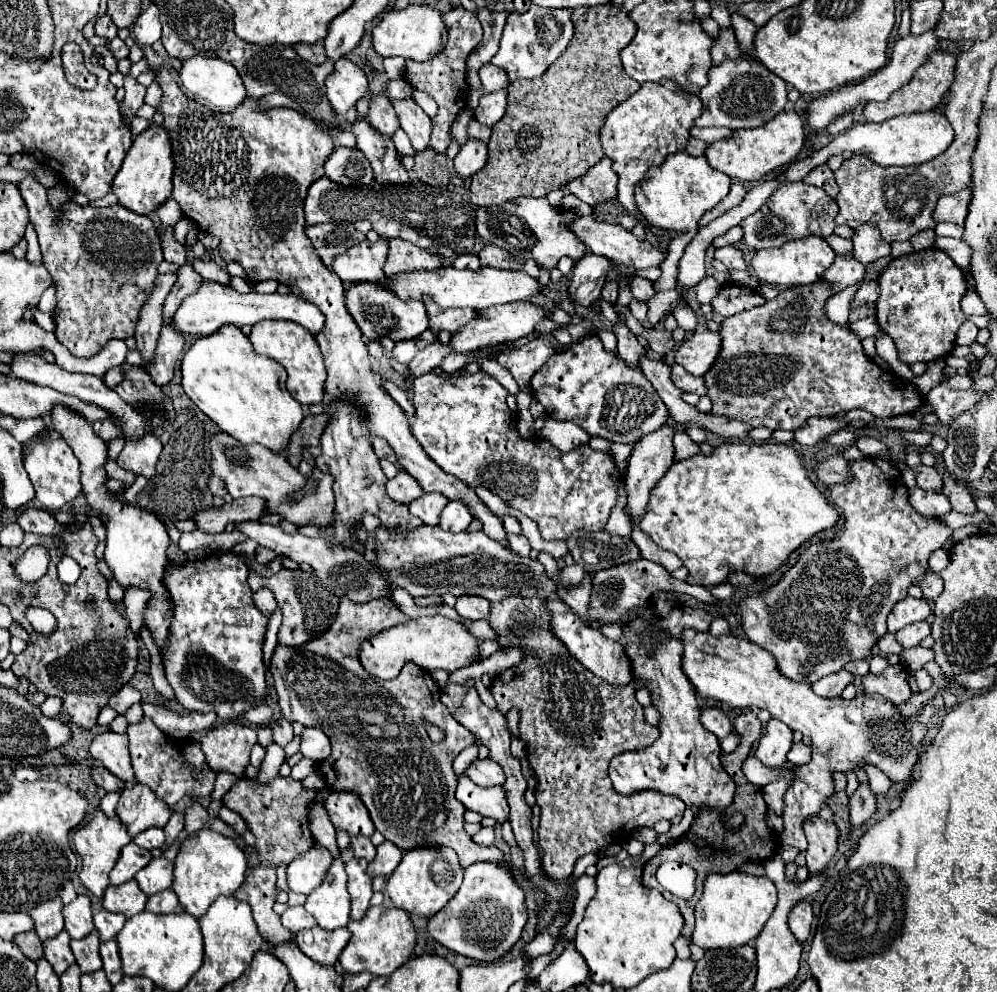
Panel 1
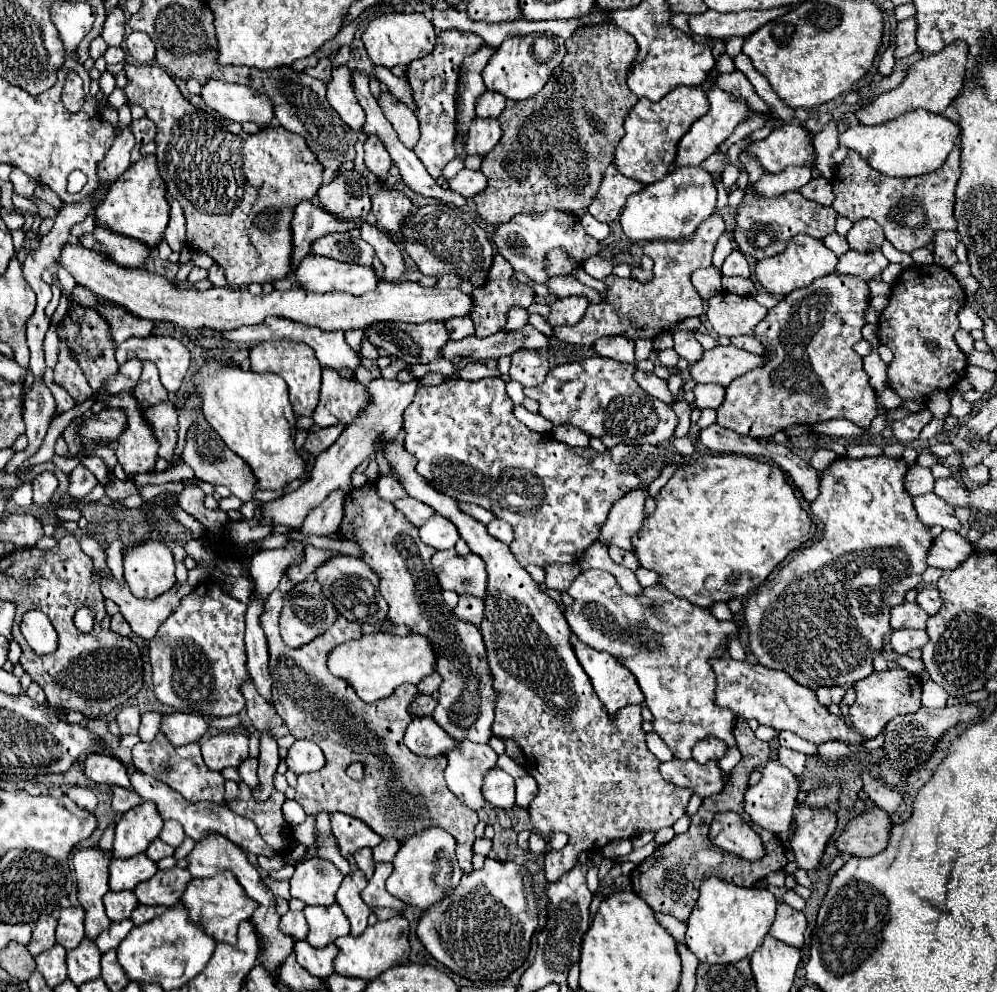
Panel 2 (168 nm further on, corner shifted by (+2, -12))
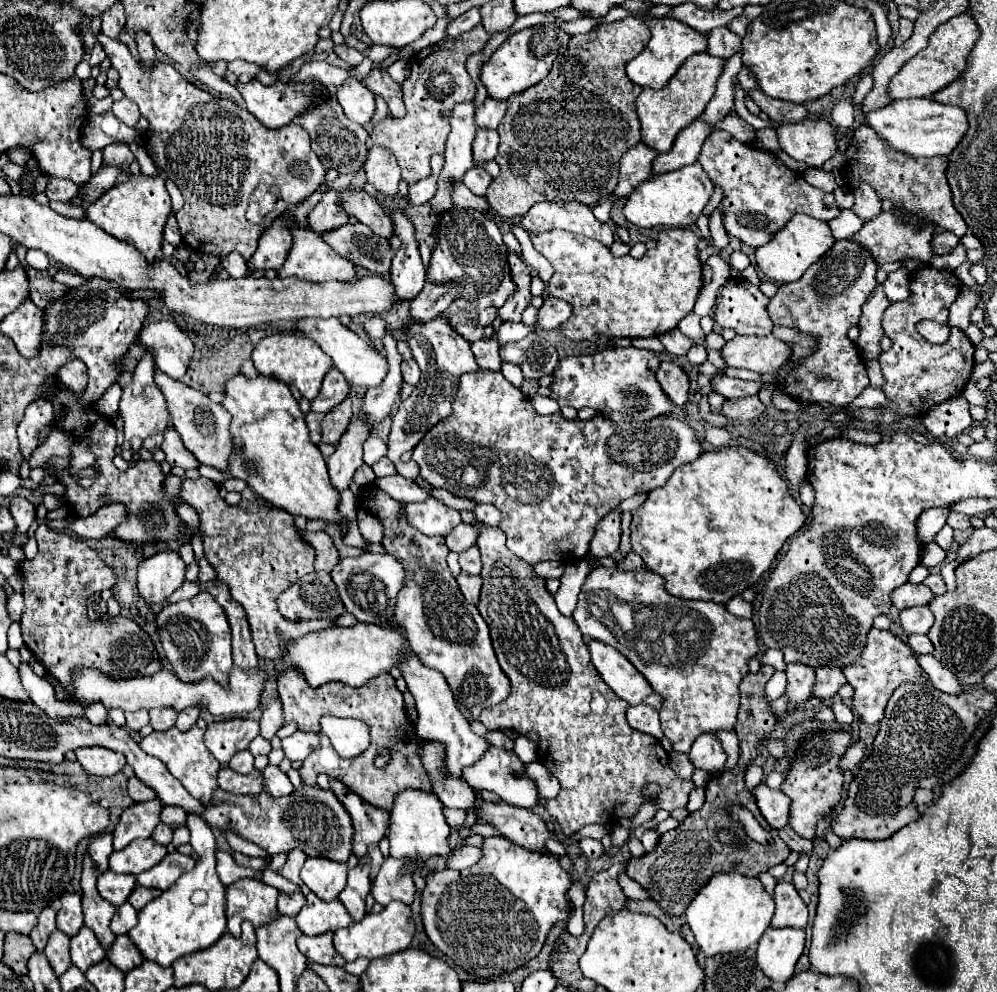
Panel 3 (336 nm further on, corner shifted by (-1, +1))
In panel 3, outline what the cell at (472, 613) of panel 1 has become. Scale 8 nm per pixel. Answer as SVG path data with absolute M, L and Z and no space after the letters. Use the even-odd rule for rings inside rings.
M461 572L457 576L457 584L465 596L467 602L471 604L477 604L479 602L479 592L481 592L481 576L471 576L471 574L465 574Z

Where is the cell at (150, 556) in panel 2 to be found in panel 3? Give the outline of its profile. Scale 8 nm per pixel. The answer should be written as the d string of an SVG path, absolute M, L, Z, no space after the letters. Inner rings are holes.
M159 552L139 564L137 588L147 604L165 602L185 582L185 562L177 552Z

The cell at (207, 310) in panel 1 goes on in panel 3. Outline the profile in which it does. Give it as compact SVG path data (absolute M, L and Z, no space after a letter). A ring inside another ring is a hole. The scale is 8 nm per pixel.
M311 318L311 320L299 320L297 330L315 340L325 354L331 356L335 368L347 378L351 386L365 386L373 388L379 386L389 370L389 364L383 354L379 354L373 346L369 346L363 338L359 338L355 332L351 332L347 326L339 322L339 318Z

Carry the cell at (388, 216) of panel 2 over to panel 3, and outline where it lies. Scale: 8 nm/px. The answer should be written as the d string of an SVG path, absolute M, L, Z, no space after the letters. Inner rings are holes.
M403 212L391 214L391 220L403 240L403 246L397 250L391 268L391 284L395 286L395 296L403 302L411 302L425 286L425 266L419 256L419 246L415 240L415 230L411 220Z

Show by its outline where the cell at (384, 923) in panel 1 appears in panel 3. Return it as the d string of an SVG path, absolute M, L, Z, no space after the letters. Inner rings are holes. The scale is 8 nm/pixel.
M391 902L385 906L379 914L367 914L361 922L355 922L347 928L341 928L335 932L335 950L347 960L353 962L357 958L381 958L387 954L395 954L401 950L407 950L415 934L415 924L411 918L411 908L403 902Z

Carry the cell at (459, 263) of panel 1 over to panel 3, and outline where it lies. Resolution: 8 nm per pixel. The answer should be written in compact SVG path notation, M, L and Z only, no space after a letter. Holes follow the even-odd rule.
M427 282L423 292L411 302L411 320L413 322L429 322L441 312L445 312L451 302L459 296L459 284L431 284Z

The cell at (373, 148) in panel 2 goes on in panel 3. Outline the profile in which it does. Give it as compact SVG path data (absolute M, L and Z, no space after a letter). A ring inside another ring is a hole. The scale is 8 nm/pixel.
M373 148L369 150L369 158L365 164L365 176L367 182L375 188L377 194L383 194L387 198L393 198L397 194L401 176L395 156L387 152L387 148Z

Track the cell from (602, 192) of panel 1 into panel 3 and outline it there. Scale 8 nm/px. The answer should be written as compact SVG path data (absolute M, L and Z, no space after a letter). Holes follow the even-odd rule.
M639 142L635 148L629 148L623 154L621 160L621 170L619 170L619 184L615 192L623 198L629 196L641 182L649 178L651 172L651 162L657 156L657 152L643 142Z

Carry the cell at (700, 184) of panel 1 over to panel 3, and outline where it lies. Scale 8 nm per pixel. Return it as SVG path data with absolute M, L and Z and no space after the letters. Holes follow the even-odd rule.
M695 162L687 168L681 168L679 172L653 176L643 184L639 184L635 192L629 196L623 212L625 212L625 218L639 228L655 228L655 226L687 228L697 222L711 194L713 194L713 184L707 172L703 172L703 166Z

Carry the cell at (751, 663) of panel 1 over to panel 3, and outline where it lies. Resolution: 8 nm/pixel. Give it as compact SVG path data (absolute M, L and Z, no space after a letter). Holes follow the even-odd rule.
M787 664L787 698L791 704L801 704L811 696L811 688L815 684L815 672L813 668L805 664Z

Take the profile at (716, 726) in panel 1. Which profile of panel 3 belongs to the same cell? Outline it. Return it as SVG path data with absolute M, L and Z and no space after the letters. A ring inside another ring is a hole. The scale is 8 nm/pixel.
M703 734L699 736L699 740L695 740L691 752L689 752L689 760L695 768L705 770L705 772L721 772L727 760L725 750L721 748L719 740L713 734Z

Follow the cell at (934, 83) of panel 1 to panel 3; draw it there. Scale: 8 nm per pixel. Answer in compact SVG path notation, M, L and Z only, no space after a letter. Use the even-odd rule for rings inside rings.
M967 12L941 24L929 38L927 48L923 52L919 52L917 56L913 56L901 68L901 72L891 80L889 92L891 92L893 100L895 98L929 98L939 88L949 86L959 76L959 72L963 72L965 60L967 60L969 52L973 50L975 42L979 40L979 36L981 36L981 30Z

